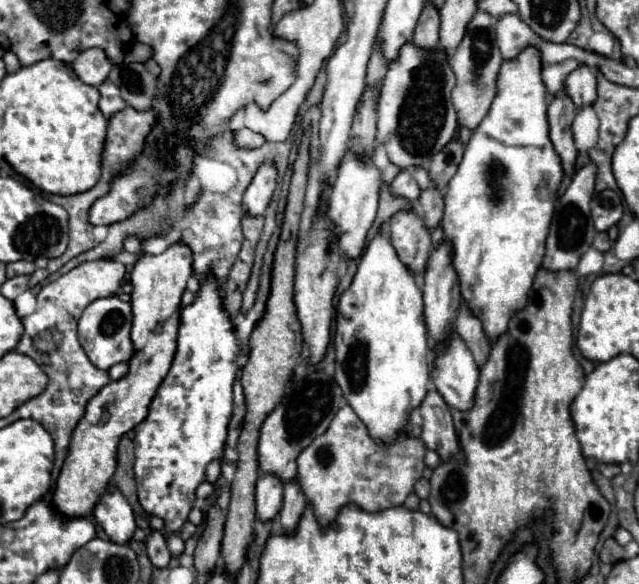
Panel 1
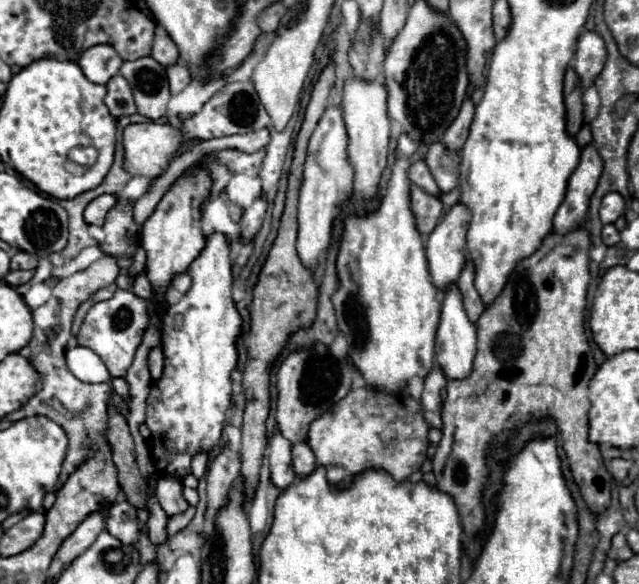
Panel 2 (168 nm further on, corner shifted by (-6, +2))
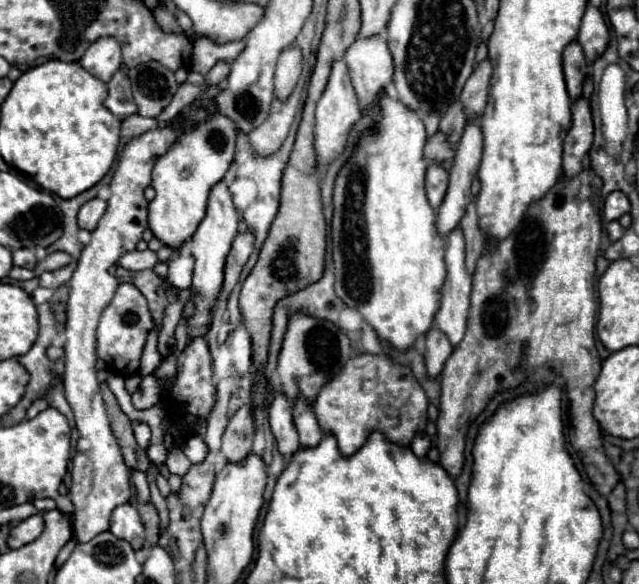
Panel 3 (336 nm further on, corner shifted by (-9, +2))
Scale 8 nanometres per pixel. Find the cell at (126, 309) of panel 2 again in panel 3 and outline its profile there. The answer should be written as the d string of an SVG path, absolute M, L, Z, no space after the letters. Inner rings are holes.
M121 283L115 291L113 301L105 307L97 327L97 353L105 361L107 369L125 377L139 373L141 353L151 327L153 327L153 319L145 297L139 293L137 287L129 283Z

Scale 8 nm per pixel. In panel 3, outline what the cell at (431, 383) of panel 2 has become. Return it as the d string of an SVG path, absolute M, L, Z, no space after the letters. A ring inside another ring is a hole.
M431 327L425 335L425 363L431 377L439 377L447 357L453 353L453 345L439 329Z

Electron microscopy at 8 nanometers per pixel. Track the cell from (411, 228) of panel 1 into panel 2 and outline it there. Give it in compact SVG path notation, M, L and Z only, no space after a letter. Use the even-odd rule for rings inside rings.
M412 185L410 189L410 205L412 205L412 213L416 219L416 229L422 237L428 237L434 231L434 225L438 225L444 207L442 201L438 197L432 197L428 193L424 193L420 187Z

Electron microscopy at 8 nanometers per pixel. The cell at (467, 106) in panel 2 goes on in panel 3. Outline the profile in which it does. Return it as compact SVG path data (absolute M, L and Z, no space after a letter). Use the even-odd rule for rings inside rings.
M483 59L475 65L473 73L469 75L469 81L465 83L465 89L461 91L461 101L467 111L467 119L475 119L485 111L487 97L489 97L489 79L491 79L491 63L489 59Z

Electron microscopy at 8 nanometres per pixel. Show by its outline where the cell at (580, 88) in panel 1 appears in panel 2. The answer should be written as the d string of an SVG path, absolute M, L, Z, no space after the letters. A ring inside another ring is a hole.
M586 31L578 39L576 55L574 55L574 71L578 73L582 87L590 87L594 83L594 77L602 71L602 65L606 61L606 47L600 35L594 31Z

